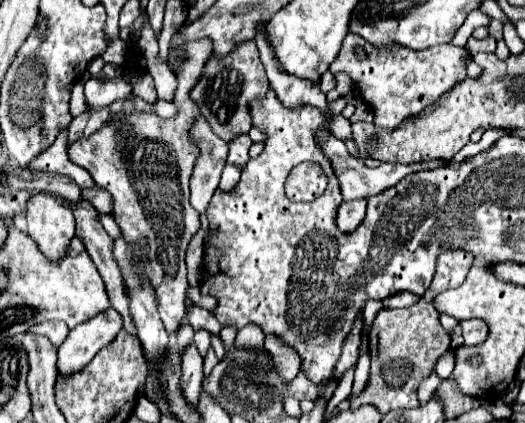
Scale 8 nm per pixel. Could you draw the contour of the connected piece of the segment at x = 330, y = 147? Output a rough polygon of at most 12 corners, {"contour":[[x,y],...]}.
{"contour":[[318,128],[316,144],[332,160],[344,200],[374,196],[400,178],[442,160],[364,166],[344,142]]}

